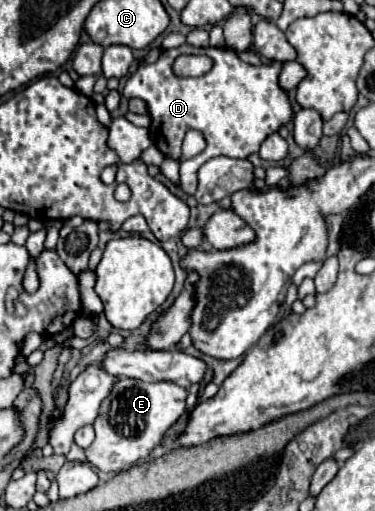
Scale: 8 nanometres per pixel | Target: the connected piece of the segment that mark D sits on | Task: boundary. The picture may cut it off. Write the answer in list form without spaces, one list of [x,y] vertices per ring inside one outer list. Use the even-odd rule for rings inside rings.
[[[182,44],[178,48],[166,50],[158,62],[138,68],[124,86],[126,98],[142,98],[148,104],[156,146],[164,156],[180,158],[180,148],[184,134],[194,128],[200,130],[208,142],[206,150],[180,164],[180,188],[186,194],[196,192],[196,172],[198,168],[214,158],[248,158],[258,152],[260,144],[280,126],[286,126],[292,118],[292,104],[288,90],[278,86],[278,76],[282,72],[282,62],[270,62],[252,66],[242,62],[232,50],[226,48],[194,48]],[[178,54],[206,54],[212,58],[212,70],[200,78],[178,78],[172,72],[172,62]]]

